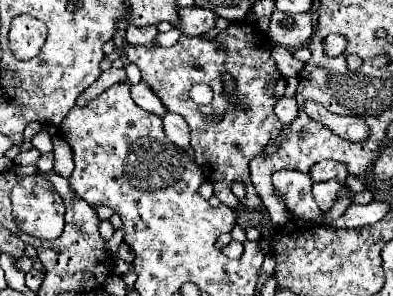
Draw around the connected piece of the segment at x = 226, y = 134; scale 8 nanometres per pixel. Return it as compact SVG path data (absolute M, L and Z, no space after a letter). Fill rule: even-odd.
M235 21L235 23L229 23L229 27L219 33L215 39L211 41L205 41L205 39L199 39L199 37L181 37L173 47L169 49L163 49L163 47L145 47L145 45L125 45L125 57L129 59L129 63L135 63L139 69L141 69L141 77L143 81L155 91L155 95L163 101L163 105L167 107L167 111L171 113L179 113L185 117L185 121L189 123L189 129L191 129L191 145L193 145L193 151L195 151L195 163L203 169L203 175L205 179L213 185L215 189L215 197L221 199L223 205L231 207L233 211L239 207L239 205L247 205L247 207L255 207L255 209L265 209L263 207L263 201L259 199L251 179L249 179L249 161L263 153L263 149L273 141L277 139L281 133L279 133L279 119L273 111L275 103L281 99L279 95L279 79L285 79L283 75L279 75L279 69L275 67L275 59L271 59L271 41L269 37L253 23L253 21ZM223 75L231 75L233 81L235 81L235 87L233 87L233 93L231 97L225 95L225 83L223 83ZM195 83L207 83L211 85L213 89L213 101L211 101L211 109L205 109L205 105L197 105L191 101L189 97L189 89L195 85ZM211 113L217 113L217 115L223 115L223 121L221 123L209 123L205 117L211 115ZM235 179L241 179L247 187L247 195L243 201L239 201L233 191L231 191L231 183Z

